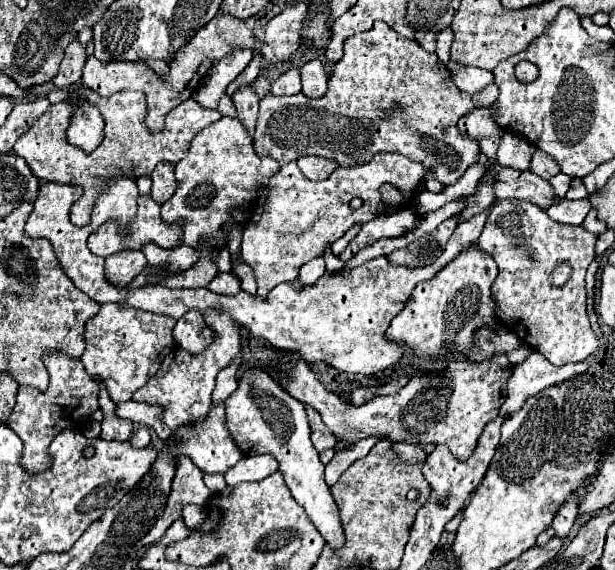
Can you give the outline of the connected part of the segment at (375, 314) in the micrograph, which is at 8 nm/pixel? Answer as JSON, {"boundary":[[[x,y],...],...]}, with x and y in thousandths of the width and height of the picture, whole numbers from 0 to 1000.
{"boundary":[[[785,370],[759,388],[746,388],[740,409],[724,430],[720,447],[704,465],[691,465],[688,472],[646,468],[636,465],[626,451],[616,451],[567,475],[532,475],[509,500],[493,500],[486,489],[450,500],[434,528],[421,528],[421,521],[405,521],[395,511],[385,518],[353,518],[340,507],[272,507],[265,500],[233,500],[226,507],[210,511],[207,521],[190,535],[281,560],[298,556],[298,549],[307,542],[320,542],[330,549],[343,539],[353,539],[369,546],[389,570],[402,574],[415,591],[437,598],[450,612],[480,616],[502,637],[525,633],[545,644],[551,654],[610,658],[629,647],[633,640],[646,637],[662,616],[655,602],[642,602],[626,591],[633,563],[659,539],[662,525],[668,521],[668,511],[681,493],[701,489],[753,433],[769,430],[769,423],[779,419],[792,377],[795,370]]]}

